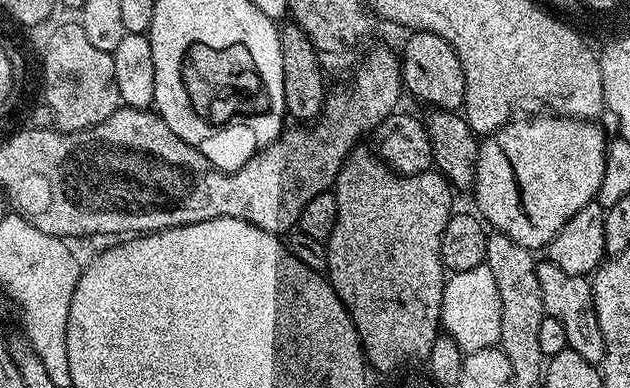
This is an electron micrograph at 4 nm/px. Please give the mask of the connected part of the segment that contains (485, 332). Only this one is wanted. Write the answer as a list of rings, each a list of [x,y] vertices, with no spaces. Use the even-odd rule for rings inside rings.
[[[486,263],[476,266],[476,270],[455,272],[447,279],[442,299],[441,327],[444,329],[445,335],[452,337],[456,346],[460,346],[463,354],[492,348],[498,344],[500,338],[500,290],[496,290],[496,278],[492,278],[492,270],[488,270]]]

